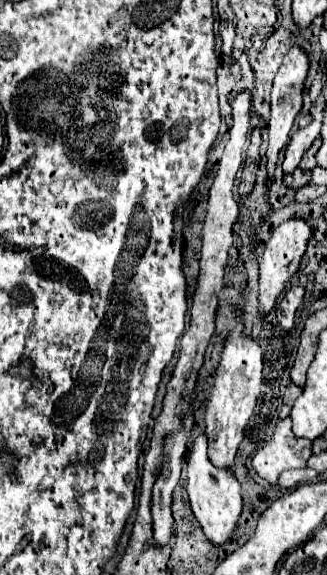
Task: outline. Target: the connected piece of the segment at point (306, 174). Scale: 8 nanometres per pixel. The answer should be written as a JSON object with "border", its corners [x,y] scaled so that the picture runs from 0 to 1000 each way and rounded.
{"border":[[[902,294],[890,304],[865,304],[865,315],[878,325],[896,325],[896,329],[914,329],[927,322],[945,318],[945,308],[951,308],[951,297],[920,297],[920,294]]]}

